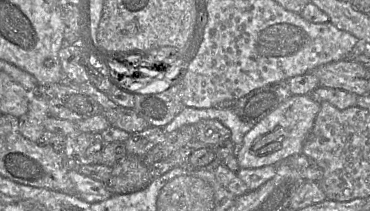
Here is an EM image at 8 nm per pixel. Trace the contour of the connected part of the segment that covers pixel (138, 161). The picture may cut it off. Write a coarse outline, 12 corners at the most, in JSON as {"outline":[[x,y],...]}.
{"outline":[[126,155],[112,167],[113,195],[141,191],[152,180],[140,157]]}

